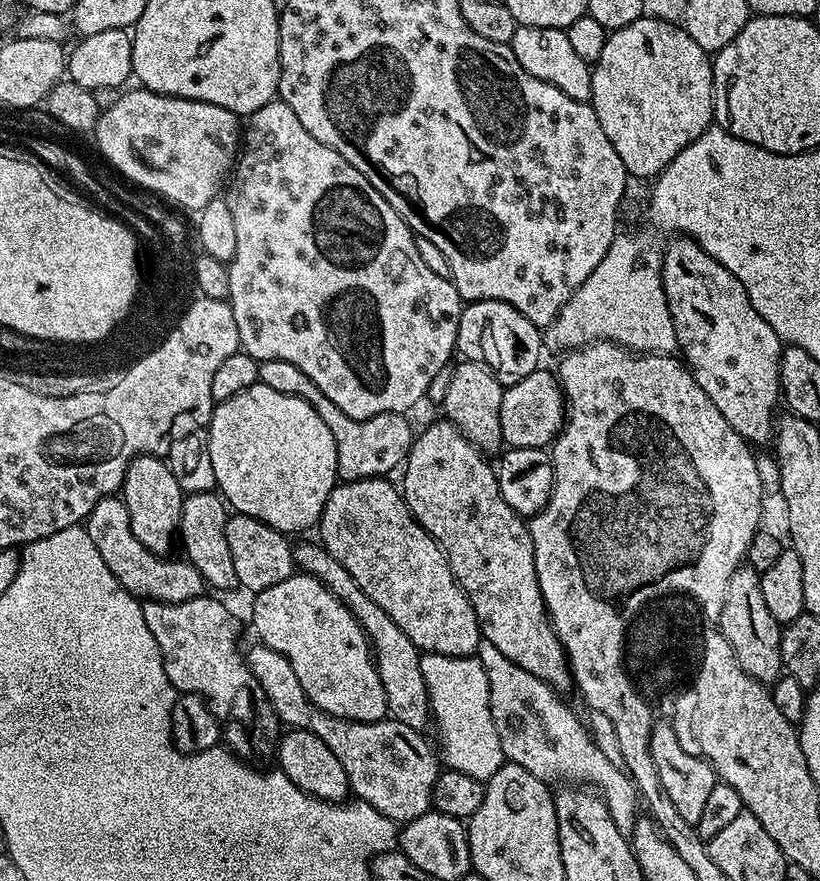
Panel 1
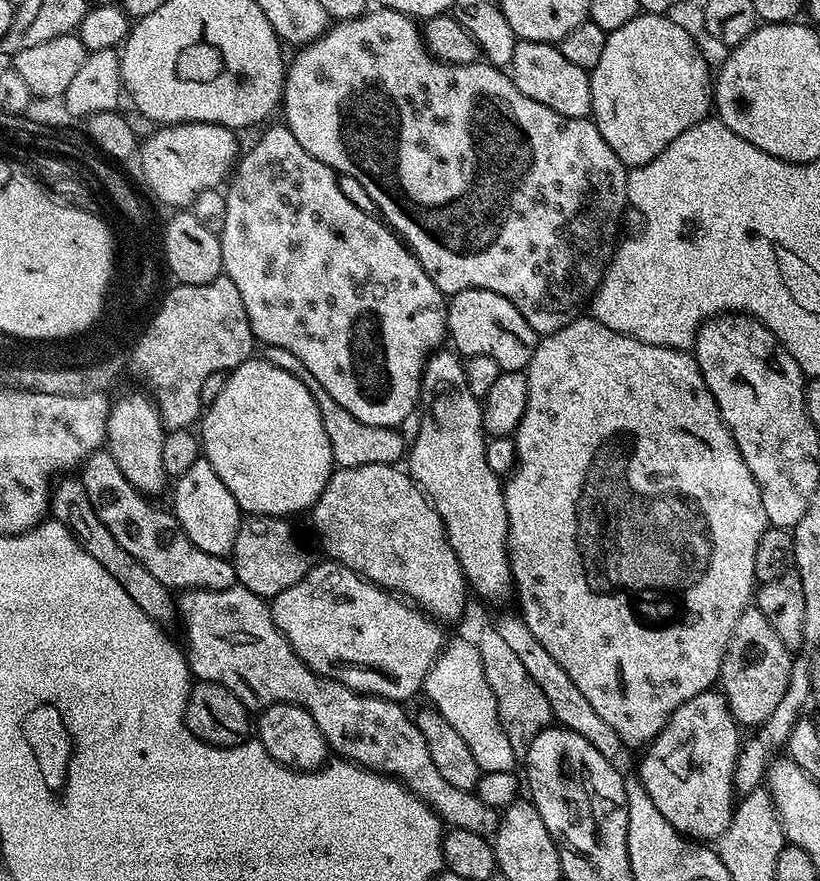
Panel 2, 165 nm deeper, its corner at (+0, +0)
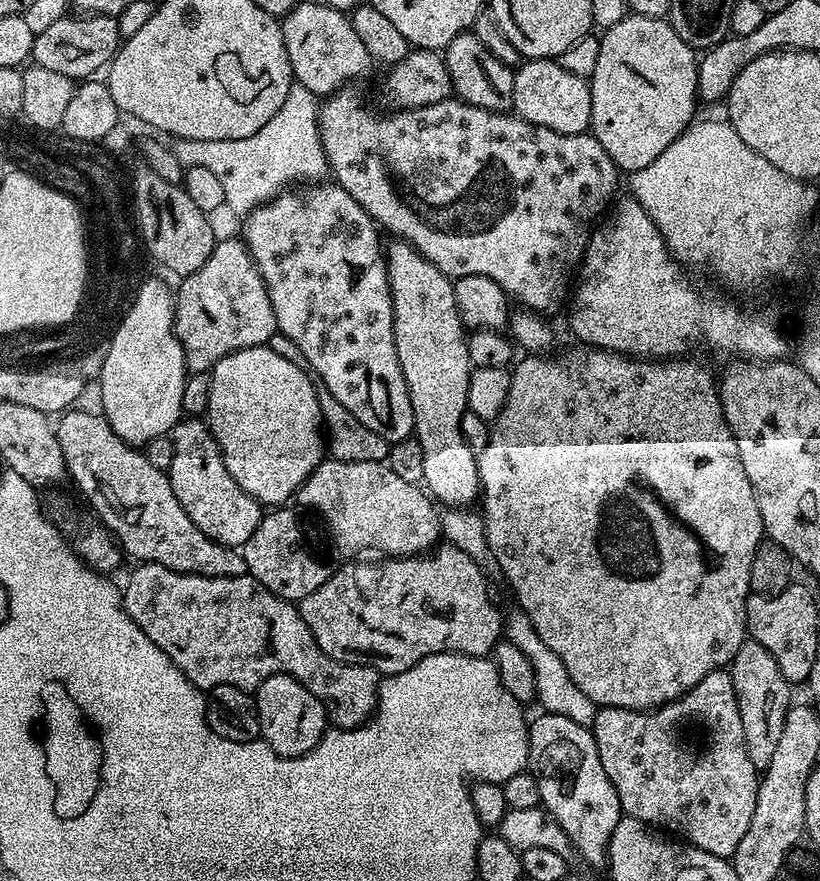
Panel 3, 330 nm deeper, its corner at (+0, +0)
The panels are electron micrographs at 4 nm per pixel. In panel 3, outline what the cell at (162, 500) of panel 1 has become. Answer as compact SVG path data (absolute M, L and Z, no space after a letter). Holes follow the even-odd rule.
M148 284L140 292L140 301L132 308L128 324L121 326L114 342L107 342L109 353L98 377L104 419L118 438L133 446L147 446L154 438L169 435L184 412L182 390L190 373L176 337L168 292L160 285Z

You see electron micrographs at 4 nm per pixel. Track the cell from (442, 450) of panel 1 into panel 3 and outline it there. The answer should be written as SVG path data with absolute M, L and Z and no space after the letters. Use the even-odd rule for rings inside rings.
M396 238L391 242L386 248L386 263L392 291L392 329L414 410L414 437L422 446L422 484L433 501L468 508L480 496L477 453L466 446L460 429L462 414L468 411L473 366L466 329L456 309L453 281L404 240Z

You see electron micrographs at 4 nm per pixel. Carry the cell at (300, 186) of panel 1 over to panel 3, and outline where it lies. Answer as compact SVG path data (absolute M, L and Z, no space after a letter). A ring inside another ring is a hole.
M320 182L315 186L305 187L303 190L305 192L294 192L296 190L280 192L269 202L248 213L243 221L245 224L242 239L248 247L252 261L256 263L257 270L262 274L262 282L270 296L270 306L274 308L274 318L279 335L290 338L290 342L294 342L294 346L298 346L298 350L302 350L302 354L306 354L306 362L314 373L315 379L324 384L326 390L330 390L330 394L334 394L334 398L338 398L338 402L342 402L342 406L346 406L346 410L350 410L350 414L354 414L354 418L358 418L358 422L362 422L362 426L374 430L374 434L378 434L386 441L404 440L413 435L416 423L410 394L406 390L406 378L402 374L402 366L398 362L398 350L394 342L392 291L388 285L388 265L385 253L382 251L382 244L380 248L381 233L372 217L366 215L362 206L358 206L358 202L354 202L354 198L350 198L350 194L346 194L346 190L339 184Z

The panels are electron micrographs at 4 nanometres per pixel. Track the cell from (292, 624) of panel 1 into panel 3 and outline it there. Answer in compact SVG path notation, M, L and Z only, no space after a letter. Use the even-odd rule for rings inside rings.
M444 542L419 556L380 558L377 564L344 564L314 594L298 601L302 622L310 626L318 646L330 658L365 664L384 676L410 670L422 658L443 652L488 656L500 643L505 613L488 597L489 577L468 554Z

